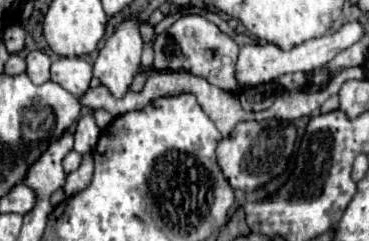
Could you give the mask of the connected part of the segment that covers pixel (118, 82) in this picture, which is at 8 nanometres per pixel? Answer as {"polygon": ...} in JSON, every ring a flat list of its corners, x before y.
{"polygon":[[131,16,115,26,113,34,99,50,99,56,93,64,93,74,111,90,113,96,121,98,129,90,141,62,141,48,143,40,139,32,139,20]]}

